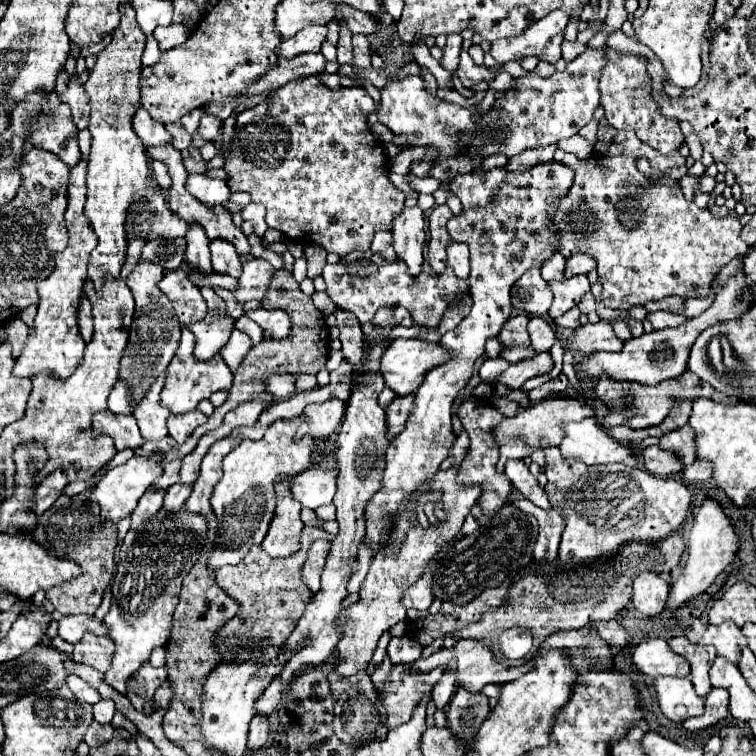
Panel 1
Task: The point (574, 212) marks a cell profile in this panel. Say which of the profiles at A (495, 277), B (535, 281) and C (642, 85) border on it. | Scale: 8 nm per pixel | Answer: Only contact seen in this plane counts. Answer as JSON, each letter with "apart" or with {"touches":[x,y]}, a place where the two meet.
{"A":{"touches":[559,202]},"B":"apart","C":{"touches":[647,142]}}

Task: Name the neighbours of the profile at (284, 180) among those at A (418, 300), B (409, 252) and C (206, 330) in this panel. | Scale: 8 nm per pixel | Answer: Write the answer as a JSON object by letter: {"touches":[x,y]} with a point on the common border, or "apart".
{"A":{"touches":[354,251]},"B":{"touches":[394,217]},"C":"apart"}

